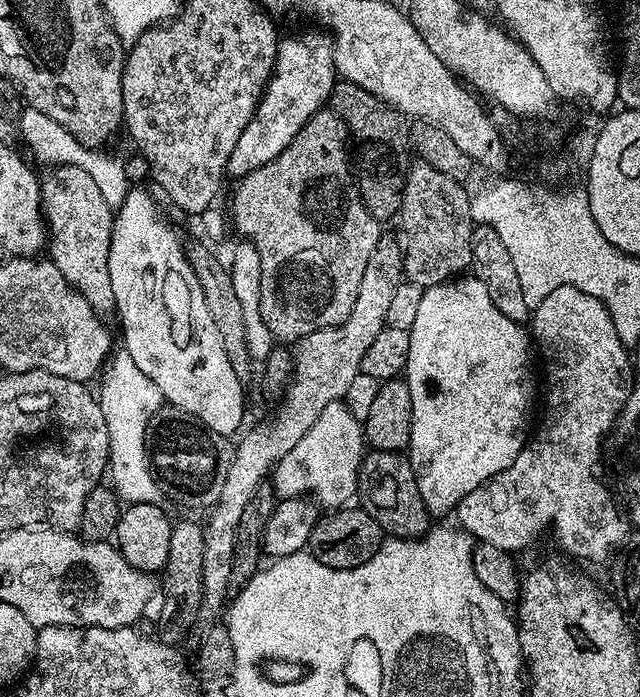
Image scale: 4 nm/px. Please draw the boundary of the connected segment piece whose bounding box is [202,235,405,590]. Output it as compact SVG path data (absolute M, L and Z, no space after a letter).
M381 235L376 248L366 262L366 274L362 274L362 286L358 286L358 298L354 298L354 310L340 324L318 330L306 338L295 341L292 358L292 374L279 397L276 409L269 420L256 424L248 433L239 437L240 445L234 448L234 455L227 461L222 473L224 485L220 497L208 516L208 524L203 525L204 549L202 550L202 582L205 589L225 587L230 576L230 566L234 558L234 542L238 530L238 518L246 502L254 498L254 490L269 479L276 464L302 439L302 434L318 422L318 414L335 400L343 401L350 382L360 371L362 354L366 354L370 342L386 327L386 306L394 295L394 290L405 279L404 253L399 239Z

